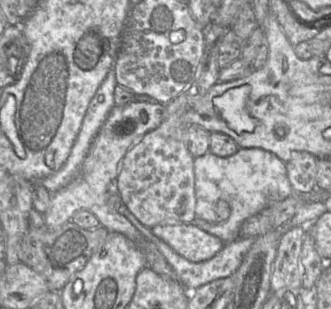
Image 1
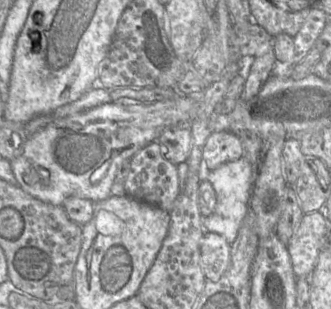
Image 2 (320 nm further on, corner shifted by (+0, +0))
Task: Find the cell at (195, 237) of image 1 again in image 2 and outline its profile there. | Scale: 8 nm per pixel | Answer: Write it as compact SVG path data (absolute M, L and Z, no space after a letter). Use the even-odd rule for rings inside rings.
M205 232L200 243L200 266L206 280L216 282L228 269L231 245L213 232Z

